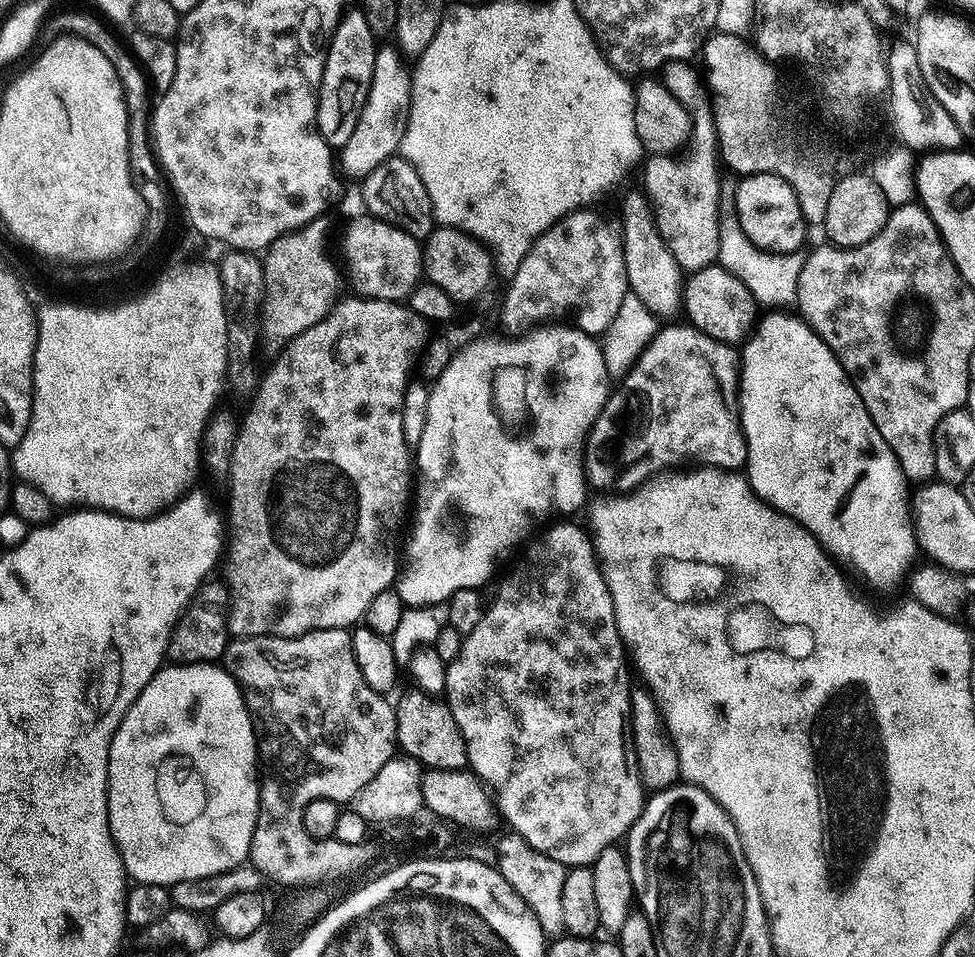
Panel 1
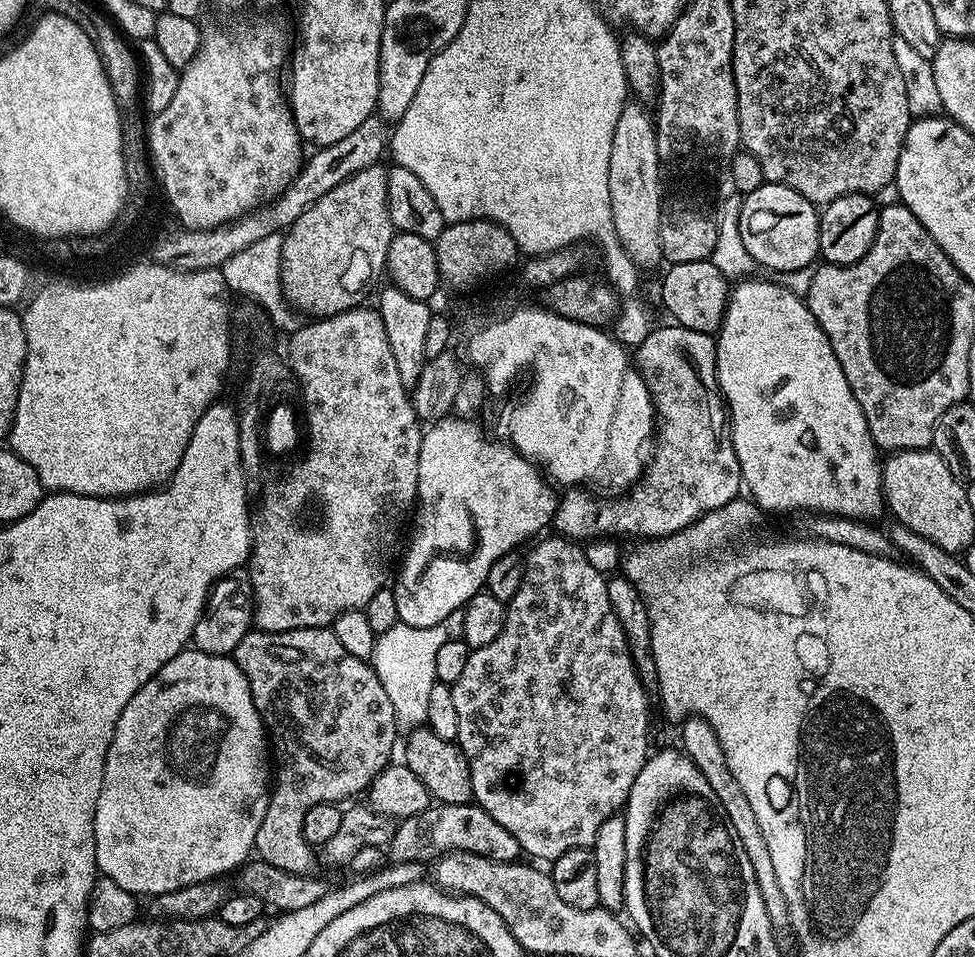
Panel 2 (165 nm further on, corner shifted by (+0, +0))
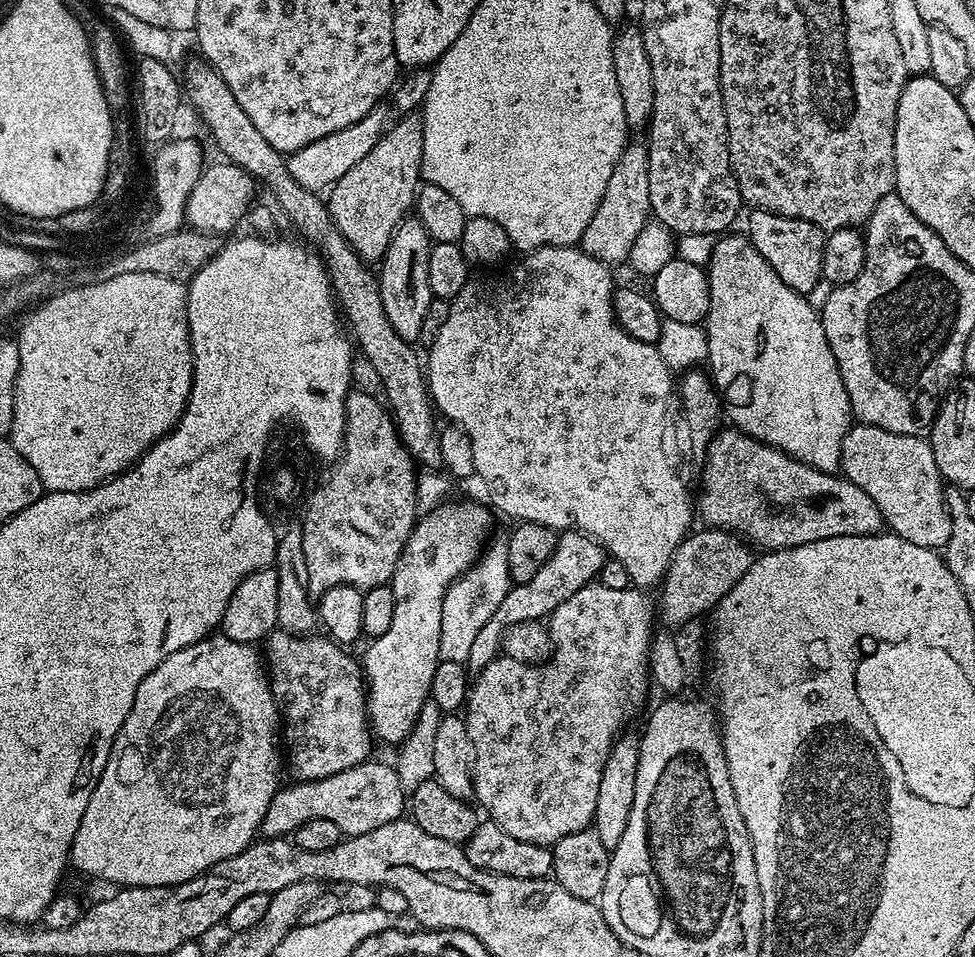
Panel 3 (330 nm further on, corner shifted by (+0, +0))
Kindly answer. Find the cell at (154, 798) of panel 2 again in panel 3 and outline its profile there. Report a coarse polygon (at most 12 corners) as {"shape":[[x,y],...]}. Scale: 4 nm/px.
{"shape":[[213,634],[142,678],[71,867],[168,888],[257,839],[280,709]]}

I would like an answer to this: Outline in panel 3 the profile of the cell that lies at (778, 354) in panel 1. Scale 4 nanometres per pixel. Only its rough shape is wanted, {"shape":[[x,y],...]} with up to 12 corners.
{"shape":[[715,241],[707,367],[733,425],[836,472],[854,423],[820,313]]}

